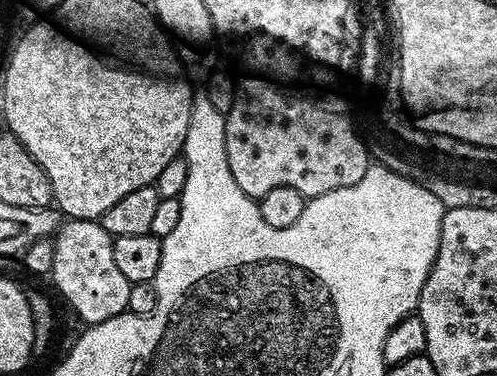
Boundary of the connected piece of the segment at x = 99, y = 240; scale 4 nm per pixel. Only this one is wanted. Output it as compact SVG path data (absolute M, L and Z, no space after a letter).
M79 219L66 220L52 238L53 272L51 280L55 288L61 292L61 297L85 320L86 326L98 325L115 315L126 312L127 298L131 295L131 283L119 271L113 254L113 236L101 225L100 220Z

